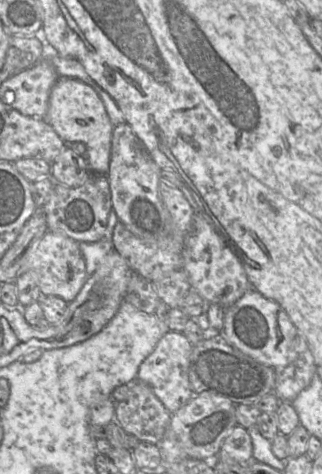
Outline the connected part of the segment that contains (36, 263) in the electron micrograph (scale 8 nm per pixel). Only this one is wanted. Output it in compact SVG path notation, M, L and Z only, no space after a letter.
M47 231L34 251L20 268L21 272L32 271L37 276L42 296L59 296L72 302L88 279L85 260L77 241L58 232Z

